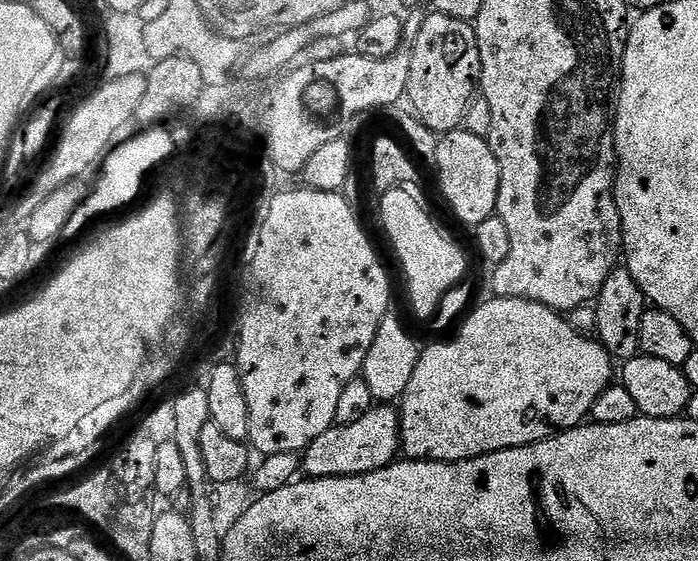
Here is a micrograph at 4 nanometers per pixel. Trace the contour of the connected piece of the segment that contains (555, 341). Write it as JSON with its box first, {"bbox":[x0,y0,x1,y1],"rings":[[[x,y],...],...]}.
{"bbox":[398,299,614,464],"rings":[[[485,299],[480,308],[474,310],[474,314],[470,314],[470,322],[466,322],[466,326],[462,326],[460,332],[451,338],[432,343],[436,344],[430,345],[429,348],[425,347],[421,351],[418,366],[414,366],[414,375],[410,378],[410,386],[406,386],[402,403],[398,408],[402,452],[405,457],[413,460],[444,460],[447,464],[453,464],[459,460],[473,460],[476,456],[485,456],[498,450],[521,448],[527,444],[536,444],[539,440],[547,440],[549,436],[585,423],[594,402],[598,402],[598,394],[602,394],[602,390],[606,390],[614,380],[612,376],[614,357],[604,348],[599,339],[583,332],[575,332],[561,313],[553,308],[547,308],[545,304],[540,304],[536,300]]]}

